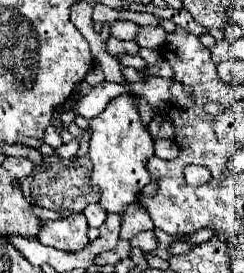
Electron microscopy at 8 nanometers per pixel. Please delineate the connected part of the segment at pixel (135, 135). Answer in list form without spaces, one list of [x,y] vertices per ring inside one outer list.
[[[123,93],[111,99],[101,115],[89,123],[89,153],[93,161],[91,181],[101,189],[101,205],[107,213],[123,213],[123,209],[133,203],[137,191],[149,183],[149,173],[145,169],[147,159],[153,155],[153,137],[141,121],[137,97],[133,93]]]

